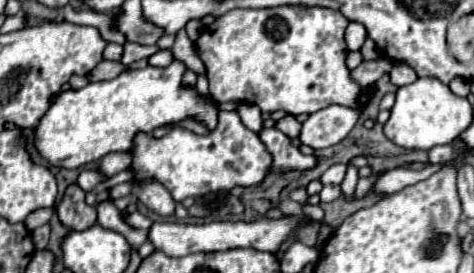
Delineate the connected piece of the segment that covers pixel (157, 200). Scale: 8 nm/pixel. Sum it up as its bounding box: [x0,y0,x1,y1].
[133,181,175,217]

